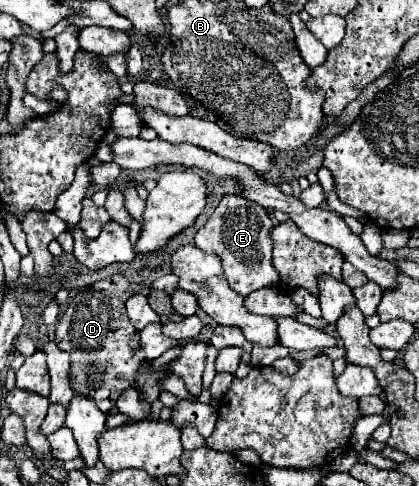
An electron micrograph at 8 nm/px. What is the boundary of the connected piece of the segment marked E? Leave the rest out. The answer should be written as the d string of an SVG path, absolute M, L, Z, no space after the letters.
M226 195L214 209L208 223L196 233L196 247L204 253L214 253L222 259L222 269L228 285L240 293L250 295L262 287L278 285L278 271L272 267L272 231L274 223L268 211L240 195Z

